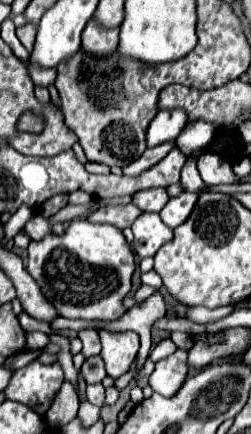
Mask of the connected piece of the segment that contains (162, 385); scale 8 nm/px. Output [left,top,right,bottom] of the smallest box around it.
[149,348,187,396]

